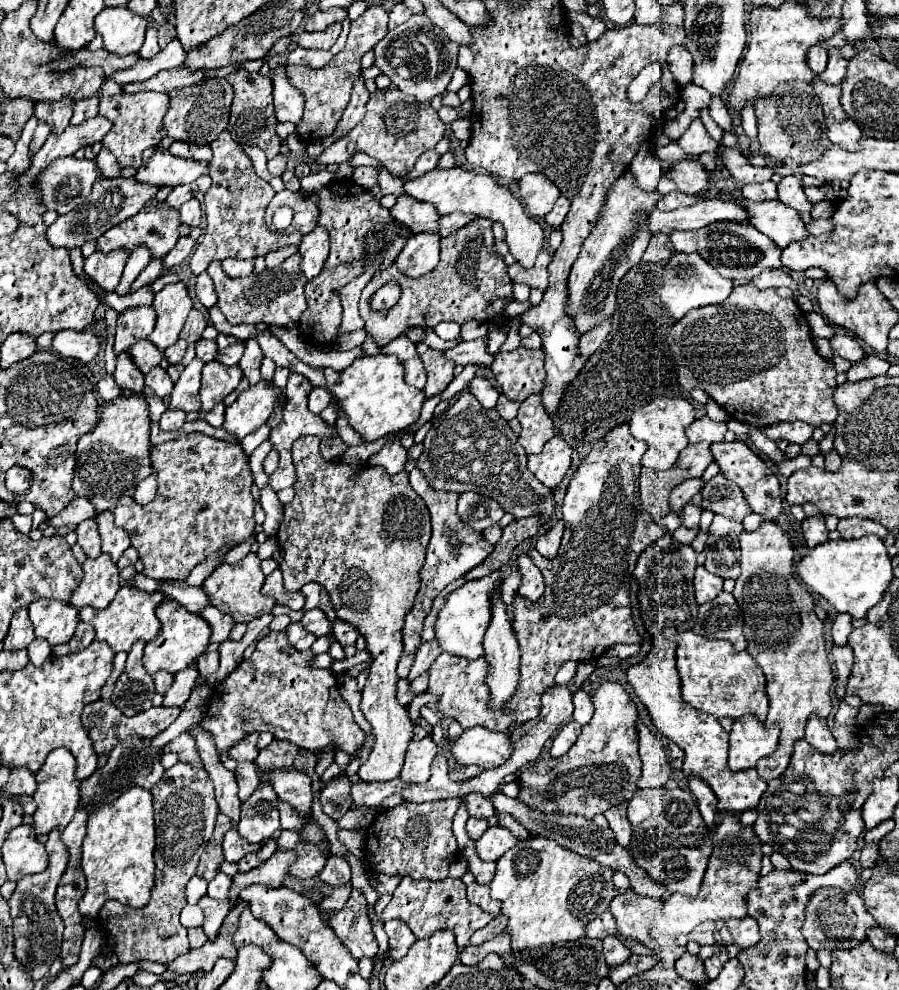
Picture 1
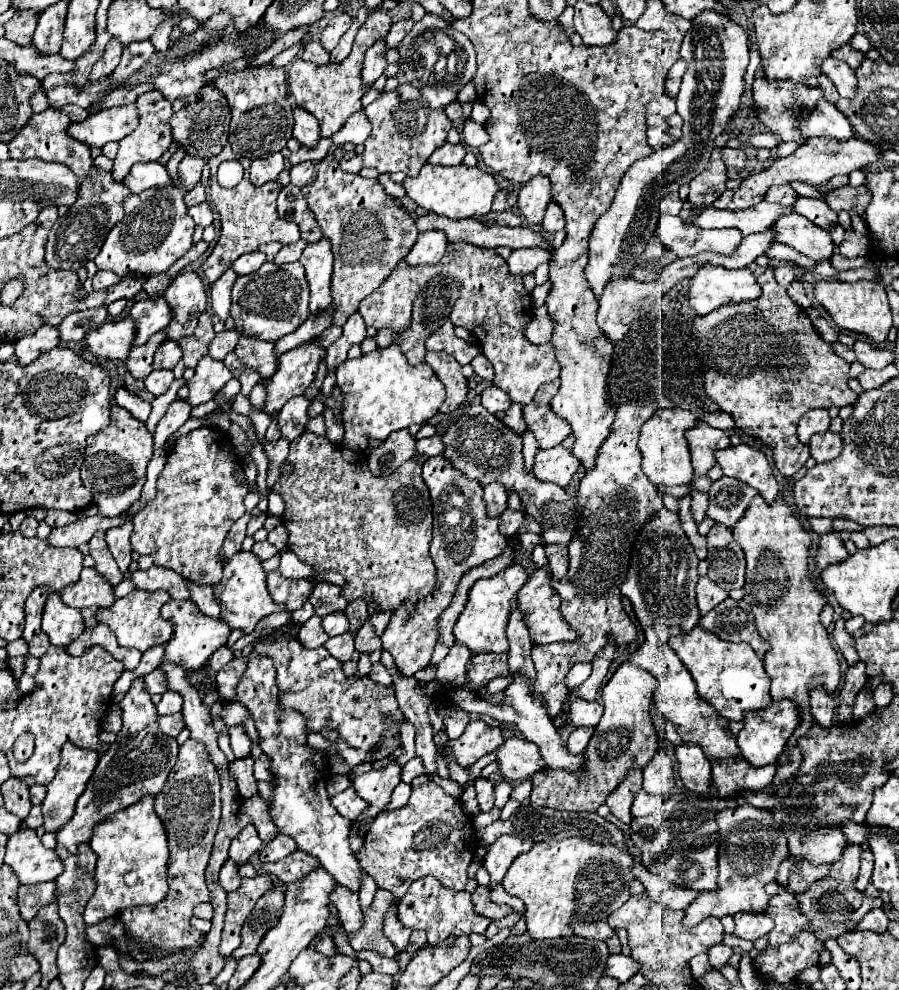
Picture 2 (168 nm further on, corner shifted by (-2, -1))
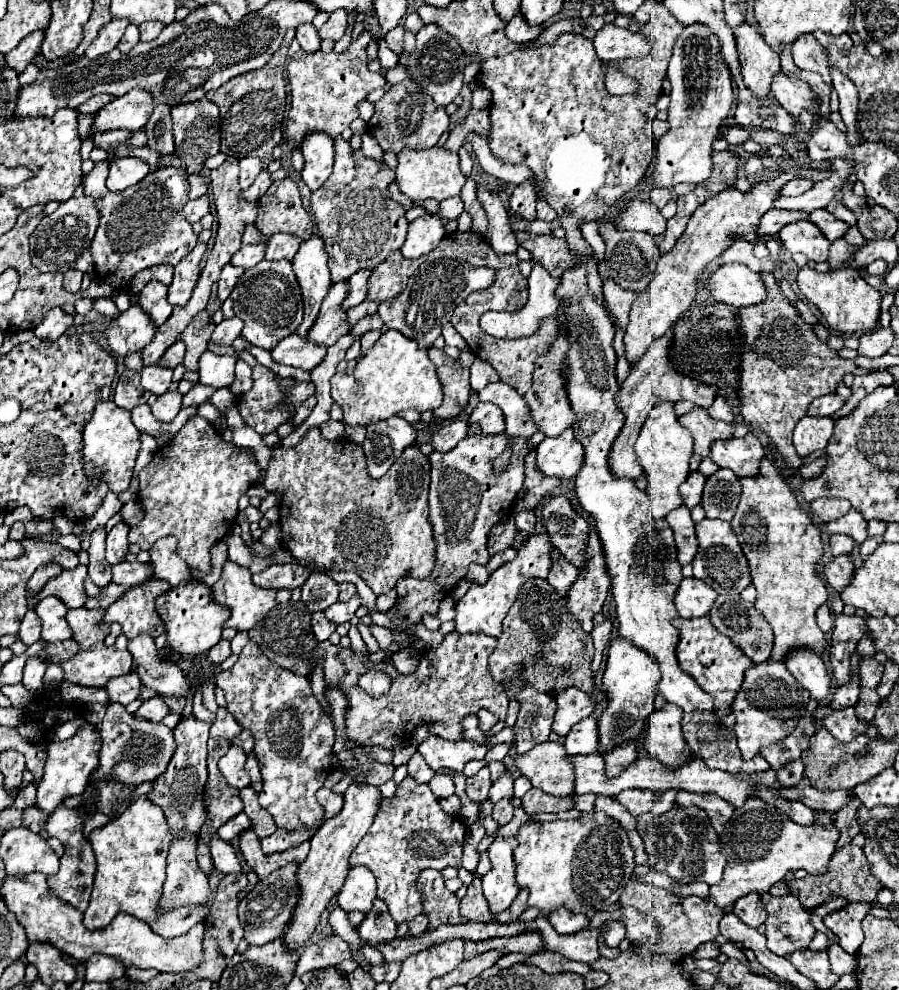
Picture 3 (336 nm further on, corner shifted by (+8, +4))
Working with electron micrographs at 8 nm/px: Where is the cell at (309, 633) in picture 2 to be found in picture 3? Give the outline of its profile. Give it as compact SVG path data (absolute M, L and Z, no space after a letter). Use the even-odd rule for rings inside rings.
M314 613L312 615L312 629L314 629L314 635L316 635L318 641L326 641L336 631L336 627L338 625L328 621L326 615L322 615L322 613Z

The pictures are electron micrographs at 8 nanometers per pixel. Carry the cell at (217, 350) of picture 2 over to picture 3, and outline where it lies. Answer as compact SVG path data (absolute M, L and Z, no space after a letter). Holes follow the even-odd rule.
M236 317L224 319L220 325L216 325L216 329L212 333L212 339L218 345L232 345L232 341L242 335L242 327L244 327L242 319L236 319Z

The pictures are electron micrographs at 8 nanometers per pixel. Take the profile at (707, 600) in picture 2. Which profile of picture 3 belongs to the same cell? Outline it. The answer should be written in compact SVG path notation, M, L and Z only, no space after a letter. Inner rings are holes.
M682 579L678 591L676 591L676 599L674 605L680 613L680 617L684 619L692 619L692 617L702 617L708 615L708 611L712 609L712 603L716 601L718 593L708 587L704 581L700 579Z

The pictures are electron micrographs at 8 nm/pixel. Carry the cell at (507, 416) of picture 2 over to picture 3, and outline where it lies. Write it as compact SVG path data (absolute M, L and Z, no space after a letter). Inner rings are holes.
M478 403L468 423L480 425L480 431L486 435L496 435L504 431L504 413L492 403Z

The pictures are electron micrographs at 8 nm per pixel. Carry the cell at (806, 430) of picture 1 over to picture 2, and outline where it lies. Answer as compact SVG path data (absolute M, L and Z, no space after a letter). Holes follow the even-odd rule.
M812 410L812 412L806 412L800 422L798 422L798 440L802 444L808 444L808 440L816 434L816 432L826 432L830 426L830 416L828 416L828 410Z

